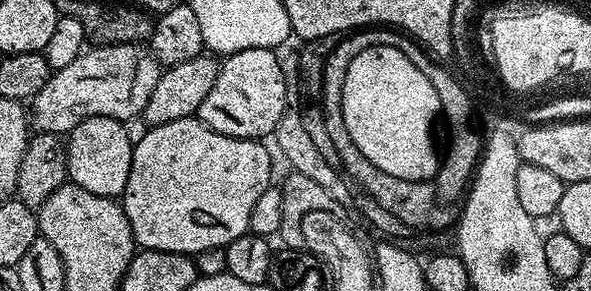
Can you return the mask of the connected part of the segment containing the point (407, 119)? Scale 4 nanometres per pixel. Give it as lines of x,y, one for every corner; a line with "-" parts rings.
394,47
366,48
350,63
342,89
342,116
351,140
371,164
404,180
427,182
435,179
441,159
432,143
432,121
437,121
442,110
442,94
437,83
427,73
419,71

